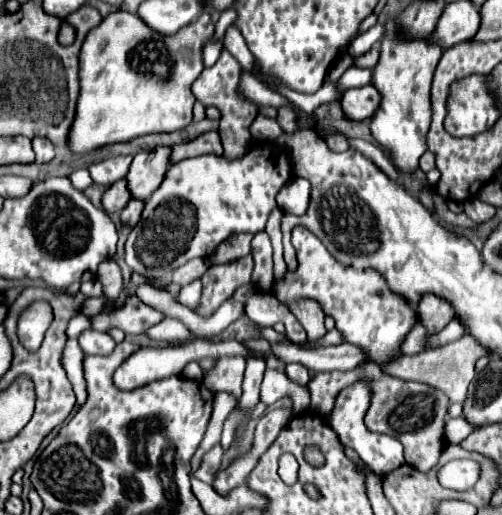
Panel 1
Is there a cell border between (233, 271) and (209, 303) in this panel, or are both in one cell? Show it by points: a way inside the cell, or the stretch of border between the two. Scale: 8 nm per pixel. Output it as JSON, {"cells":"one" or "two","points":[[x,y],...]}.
{"cells":"one","points":[[214,299]]}

